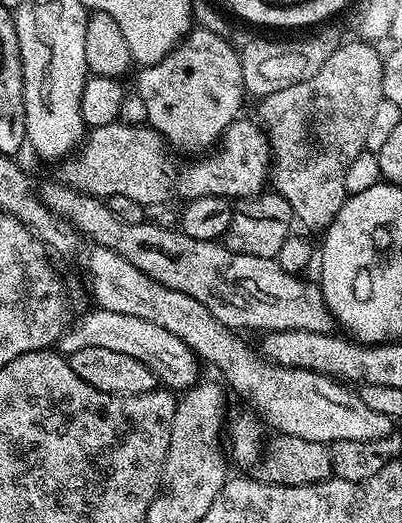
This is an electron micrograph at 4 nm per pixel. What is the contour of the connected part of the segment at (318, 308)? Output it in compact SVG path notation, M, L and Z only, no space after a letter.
M54 177L47 183L39 182L36 190L48 210L67 219L75 231L91 239L91 244L124 257L124 261L132 261L140 273L148 273L148 277L160 281L160 285L196 297L196 301L225 327L247 327L257 333L311 331L325 335L335 330L336 324L322 296L321 286L317 282L305 283L278 259L236 253L221 242L196 241L181 229L173 231L151 221L120 221L99 196L85 195Z

